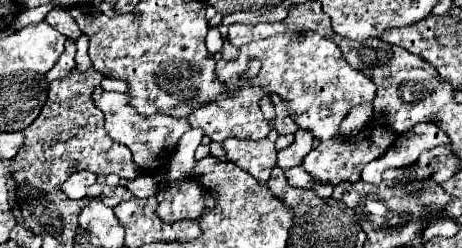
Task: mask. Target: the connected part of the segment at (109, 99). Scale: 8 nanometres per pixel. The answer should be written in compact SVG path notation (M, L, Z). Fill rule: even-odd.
M100 86L92 92L94 104L104 112L104 120L106 120L106 132L112 140L128 146L132 150L134 162L138 164L140 170L156 170L160 166L164 166L178 140L182 138L182 134L186 134L190 130L190 124L186 118L174 118L164 114L155 114L153 116L140 116L130 104L128 104L128 96L120 94L120 92L106 92Z

